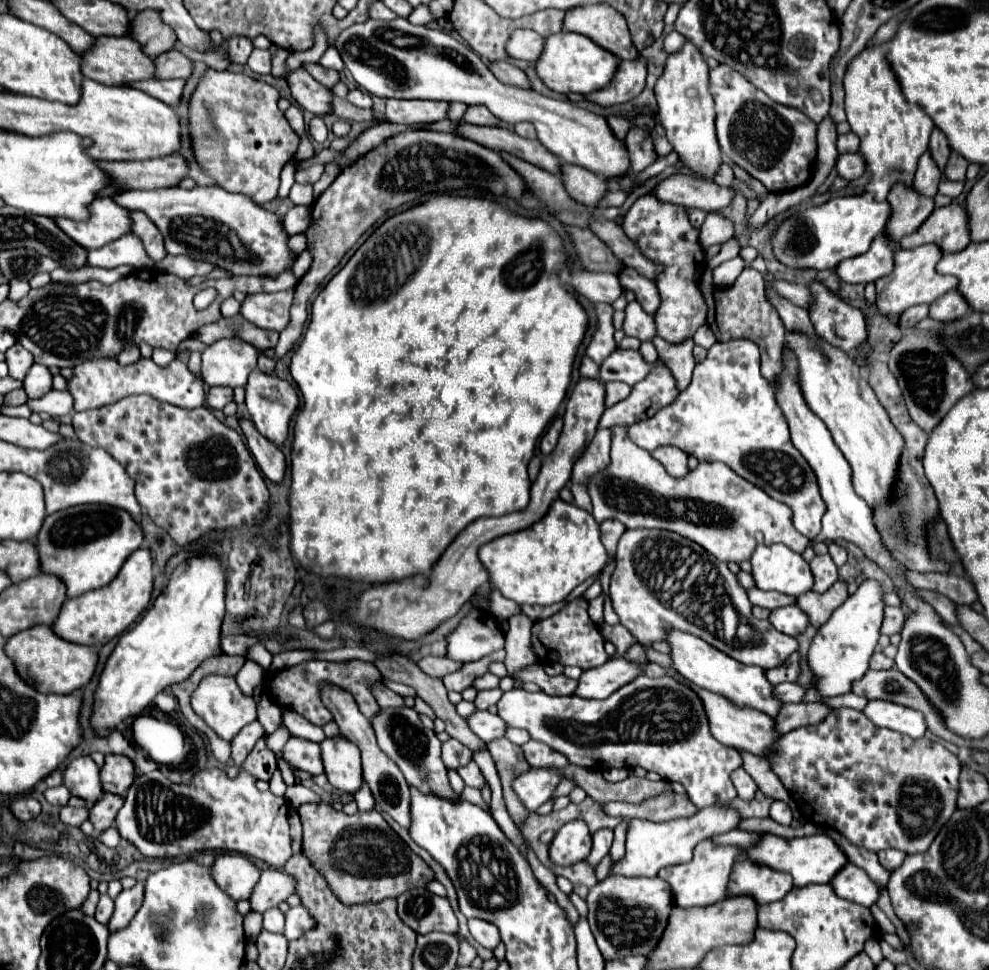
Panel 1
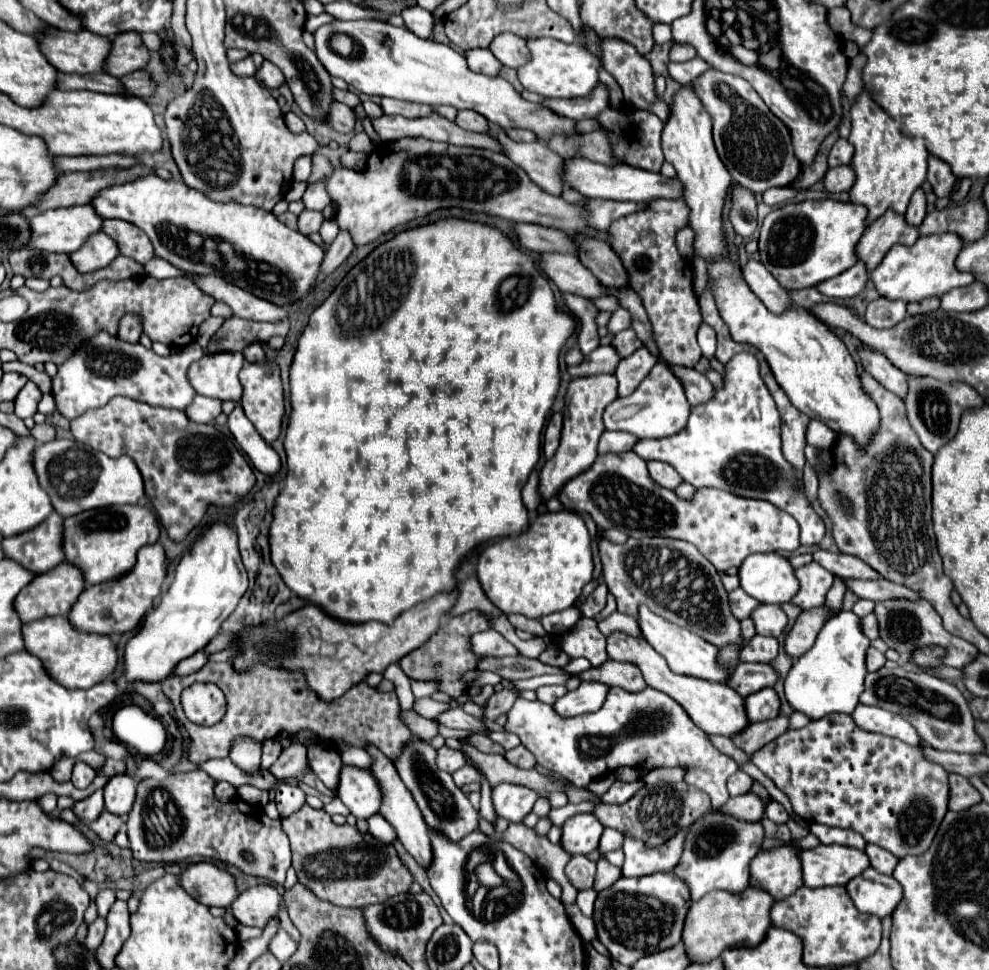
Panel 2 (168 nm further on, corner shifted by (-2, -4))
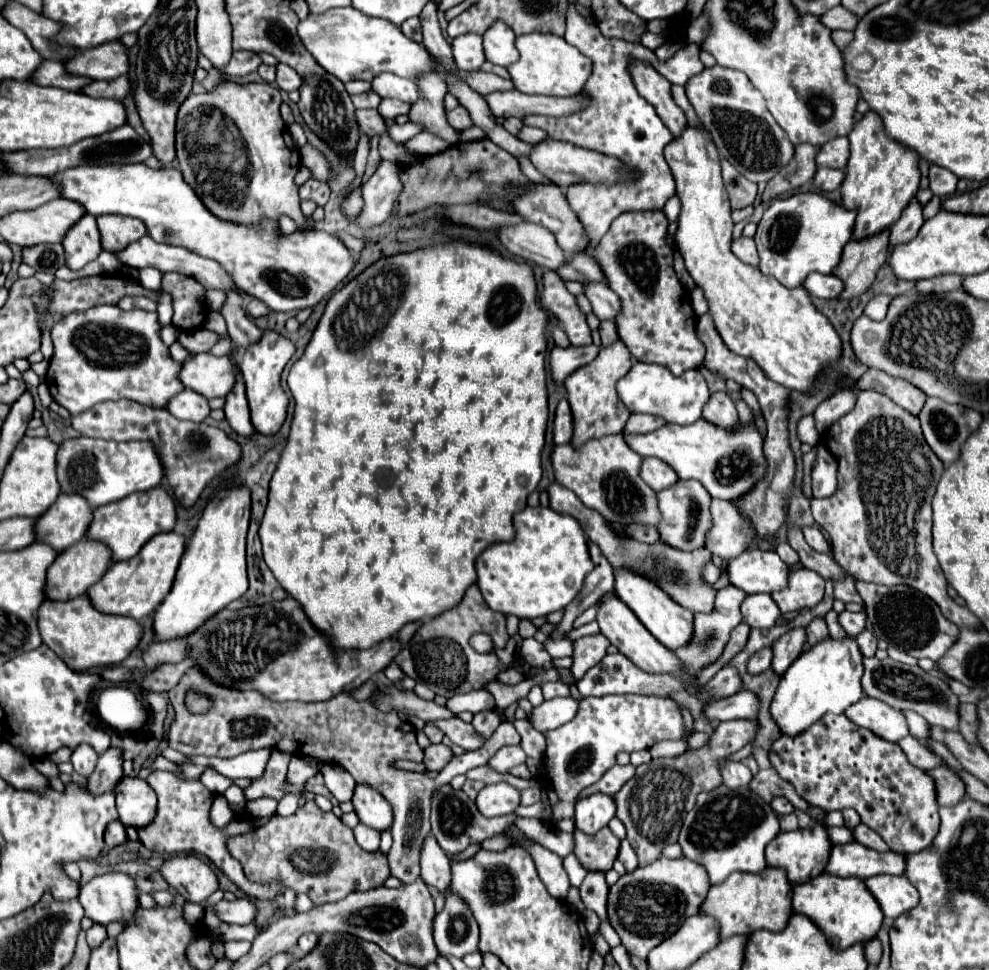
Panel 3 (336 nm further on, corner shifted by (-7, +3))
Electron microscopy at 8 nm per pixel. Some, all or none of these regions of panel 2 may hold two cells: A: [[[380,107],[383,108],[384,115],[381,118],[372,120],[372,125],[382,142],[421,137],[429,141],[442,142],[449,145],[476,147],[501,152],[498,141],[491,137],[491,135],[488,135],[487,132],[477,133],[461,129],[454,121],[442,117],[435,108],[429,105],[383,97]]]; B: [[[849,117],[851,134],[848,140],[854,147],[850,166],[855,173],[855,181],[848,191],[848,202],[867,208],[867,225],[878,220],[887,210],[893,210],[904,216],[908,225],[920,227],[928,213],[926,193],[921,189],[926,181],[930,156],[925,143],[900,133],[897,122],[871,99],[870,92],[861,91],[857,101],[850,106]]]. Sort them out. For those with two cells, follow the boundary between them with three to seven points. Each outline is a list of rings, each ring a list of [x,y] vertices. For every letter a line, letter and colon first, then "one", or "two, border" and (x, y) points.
A: two, border (435, 109), (428, 115), (417, 117), (384, 114)
B: two, border (920, 188), (917, 188), (910, 196), (904, 215)

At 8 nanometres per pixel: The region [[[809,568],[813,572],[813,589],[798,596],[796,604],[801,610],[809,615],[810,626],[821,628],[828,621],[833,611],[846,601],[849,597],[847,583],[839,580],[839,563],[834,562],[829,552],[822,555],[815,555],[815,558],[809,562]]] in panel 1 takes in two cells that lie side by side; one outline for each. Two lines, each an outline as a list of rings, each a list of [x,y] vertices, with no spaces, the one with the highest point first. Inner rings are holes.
[[[829,552],[815,555],[815,558],[809,562],[809,568],[814,577],[812,592],[824,593],[839,580],[839,563],[834,562]]]
[[[838,580],[824,593],[806,591],[798,596],[796,604],[809,615],[810,626],[821,628],[849,595],[847,583]]]

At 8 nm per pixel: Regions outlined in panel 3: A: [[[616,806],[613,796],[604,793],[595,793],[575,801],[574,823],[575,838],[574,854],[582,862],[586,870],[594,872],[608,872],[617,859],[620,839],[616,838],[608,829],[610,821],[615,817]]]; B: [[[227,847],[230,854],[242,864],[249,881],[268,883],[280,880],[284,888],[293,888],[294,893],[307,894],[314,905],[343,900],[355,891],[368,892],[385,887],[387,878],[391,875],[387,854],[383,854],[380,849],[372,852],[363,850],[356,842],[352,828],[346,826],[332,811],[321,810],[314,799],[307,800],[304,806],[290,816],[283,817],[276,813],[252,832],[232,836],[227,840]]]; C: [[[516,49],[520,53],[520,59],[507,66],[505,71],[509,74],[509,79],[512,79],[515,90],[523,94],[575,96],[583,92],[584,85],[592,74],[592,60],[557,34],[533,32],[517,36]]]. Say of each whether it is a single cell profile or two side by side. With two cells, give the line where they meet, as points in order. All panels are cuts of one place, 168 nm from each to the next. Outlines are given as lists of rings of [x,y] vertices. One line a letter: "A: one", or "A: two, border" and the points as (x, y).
A: two, border (606, 827), (604, 826), (596, 833), (589, 835), (579, 830), (575, 831)
B: one
C: one

